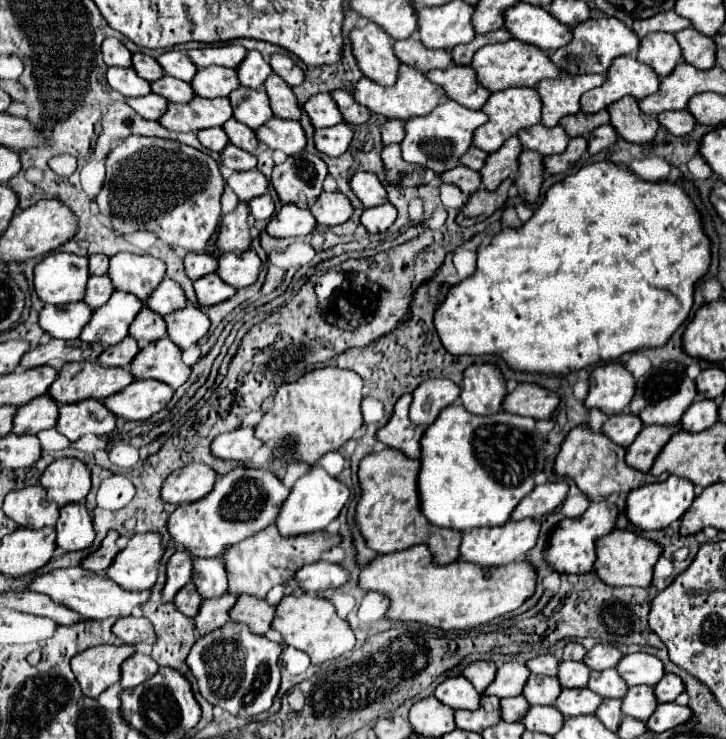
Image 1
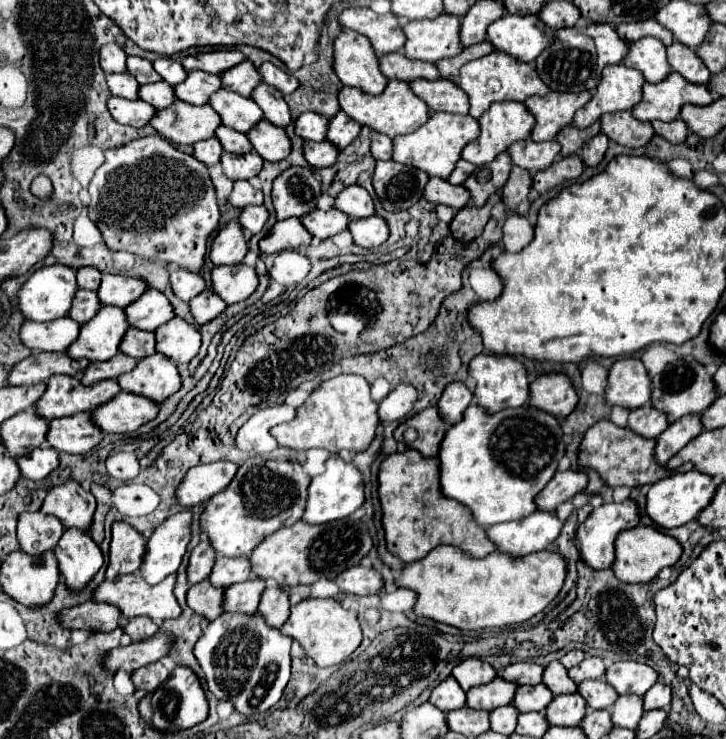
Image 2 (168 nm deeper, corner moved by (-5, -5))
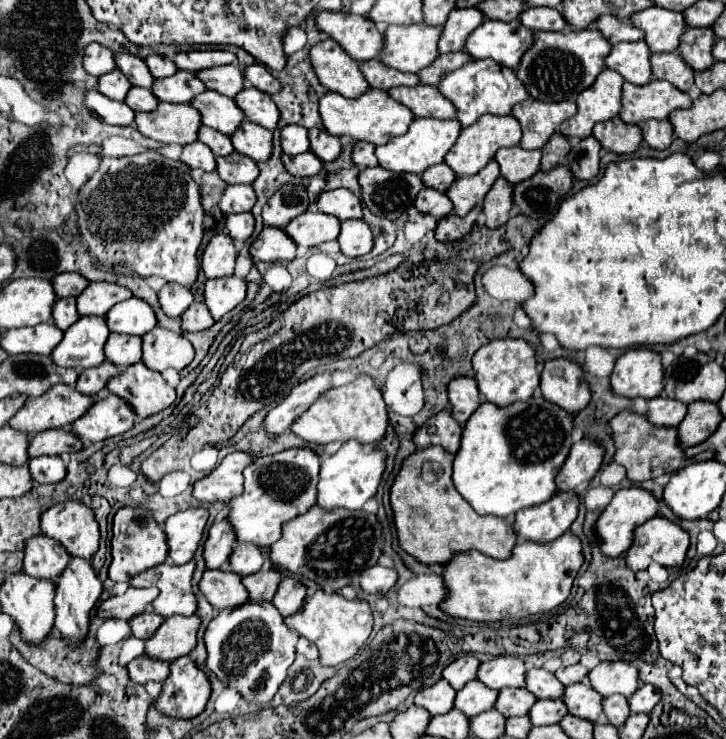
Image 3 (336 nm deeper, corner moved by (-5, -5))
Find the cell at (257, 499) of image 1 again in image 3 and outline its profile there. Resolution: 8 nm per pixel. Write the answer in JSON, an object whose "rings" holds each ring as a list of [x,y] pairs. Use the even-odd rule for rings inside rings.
{"rings":[[[290,448],[272,456],[256,458],[244,470],[244,492],[230,500],[228,524],[236,542],[250,542],[258,548],[268,548],[280,538],[282,524],[306,514],[316,502],[318,454],[310,448]]]}

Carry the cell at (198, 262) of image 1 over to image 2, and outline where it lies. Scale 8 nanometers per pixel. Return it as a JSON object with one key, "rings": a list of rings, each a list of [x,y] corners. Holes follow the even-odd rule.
{"rings":[[[186,270],[170,272],[170,286],[172,286],[174,296],[184,302],[190,302],[194,296],[198,296],[206,288],[200,274],[186,272]]]}

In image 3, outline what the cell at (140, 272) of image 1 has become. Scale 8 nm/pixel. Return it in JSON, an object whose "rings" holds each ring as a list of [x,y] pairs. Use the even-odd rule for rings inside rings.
{"rings":[[[92,282],[78,298],[80,316],[104,316],[122,300],[128,300],[132,292],[126,286],[112,282]]]}

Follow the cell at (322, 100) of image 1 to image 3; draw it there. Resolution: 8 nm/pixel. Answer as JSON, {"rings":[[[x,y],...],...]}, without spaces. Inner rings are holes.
{"rings":[[[292,124],[282,128],[282,150],[286,154],[302,154],[310,150],[310,138],[308,138],[308,128]]]}

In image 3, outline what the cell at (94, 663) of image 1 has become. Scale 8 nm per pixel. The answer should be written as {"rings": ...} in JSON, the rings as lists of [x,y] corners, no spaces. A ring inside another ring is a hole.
{"rings":[[[196,614],[166,618],[156,634],[146,640],[144,654],[166,662],[188,654],[196,644],[198,626],[200,618]]]}

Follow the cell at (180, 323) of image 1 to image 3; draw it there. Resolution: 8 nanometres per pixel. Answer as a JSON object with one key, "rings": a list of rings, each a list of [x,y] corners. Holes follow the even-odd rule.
{"rings":[[[156,326],[152,332],[144,334],[142,340],[142,360],[148,364],[148,368],[154,368],[158,372],[164,372],[166,368],[182,370],[194,360],[194,348],[188,338],[172,330]]]}

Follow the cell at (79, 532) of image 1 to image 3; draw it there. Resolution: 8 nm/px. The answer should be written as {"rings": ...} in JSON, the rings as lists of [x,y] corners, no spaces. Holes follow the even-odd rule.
{"rings":[[[72,556],[68,566],[62,570],[60,578],[58,578],[58,586],[56,586],[56,620],[54,620],[54,628],[68,640],[68,642],[82,642],[86,638],[88,632],[88,612],[96,606],[98,598],[102,594],[102,582],[98,580],[94,568],[92,568],[92,560],[80,558],[80,556]]]}

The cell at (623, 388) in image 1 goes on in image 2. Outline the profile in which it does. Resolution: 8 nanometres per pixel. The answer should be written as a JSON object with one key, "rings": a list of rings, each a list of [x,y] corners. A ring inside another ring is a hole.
{"rings":[[[620,358],[612,364],[606,386],[606,402],[610,406],[640,408],[650,402],[650,378],[642,360]]]}

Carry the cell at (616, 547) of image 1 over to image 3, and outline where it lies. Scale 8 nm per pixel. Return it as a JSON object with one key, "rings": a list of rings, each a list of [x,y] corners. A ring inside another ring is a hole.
{"rings":[[[654,516],[634,530],[634,542],[626,552],[626,566],[632,572],[642,572],[650,562],[662,566],[680,566],[690,546],[688,534],[666,518]]]}

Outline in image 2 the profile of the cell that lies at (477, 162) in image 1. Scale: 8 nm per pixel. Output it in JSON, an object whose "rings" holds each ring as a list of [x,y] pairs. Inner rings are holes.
{"rings":[[[458,160],[456,162],[456,168],[452,170],[452,174],[446,178],[450,184],[462,184],[472,172],[474,172],[474,168],[476,166],[472,166],[470,162],[466,162],[466,160]]]}

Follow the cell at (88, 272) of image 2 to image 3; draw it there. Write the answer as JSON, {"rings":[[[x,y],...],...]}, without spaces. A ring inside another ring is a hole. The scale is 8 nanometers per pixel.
{"rings":[[[66,272],[60,276],[54,276],[52,282],[56,284],[56,294],[60,298],[66,296],[80,296],[80,292],[84,292],[84,288],[90,284],[90,280],[86,280],[82,274],[78,272]]]}

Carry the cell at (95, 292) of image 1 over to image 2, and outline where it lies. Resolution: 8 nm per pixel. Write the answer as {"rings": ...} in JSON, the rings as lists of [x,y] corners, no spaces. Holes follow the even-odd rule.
{"rings":[[[78,290],[76,300],[72,300],[72,308],[68,310],[68,318],[76,320],[78,324],[88,322],[100,310],[100,302],[96,292],[92,290]]]}

